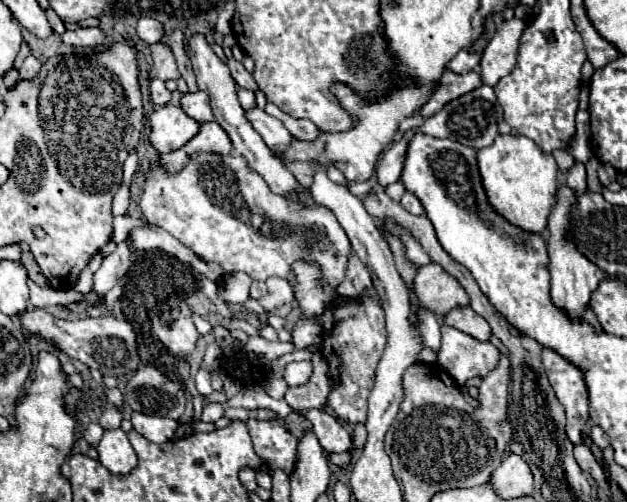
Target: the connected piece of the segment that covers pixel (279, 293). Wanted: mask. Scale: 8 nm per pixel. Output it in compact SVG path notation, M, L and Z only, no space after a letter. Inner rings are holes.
M271 277L271 279L267 279L265 283L267 283L267 287L269 287L269 295L263 297L263 299L259 301L259 305L263 307L265 317L269 317L269 315L273 313L273 309L277 309L277 307L293 301L293 295L291 295L291 287L289 287L289 283L287 283L285 279Z

